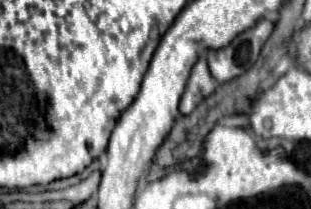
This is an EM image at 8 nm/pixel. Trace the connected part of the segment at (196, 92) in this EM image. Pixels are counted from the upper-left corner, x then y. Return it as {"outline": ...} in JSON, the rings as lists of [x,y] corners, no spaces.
{"outline":[[[199,57],[197,63],[193,65],[193,69],[191,69],[185,93],[183,93],[181,103],[179,103],[179,111],[183,115],[191,115],[193,109],[203,99],[207,99],[209,95],[213,95],[213,91],[215,91],[215,79],[209,75],[209,67],[207,67],[205,57]]]}

